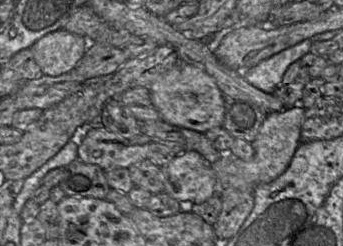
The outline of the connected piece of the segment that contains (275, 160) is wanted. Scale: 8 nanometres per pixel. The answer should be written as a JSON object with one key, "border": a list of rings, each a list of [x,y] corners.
{"border":[[[302,106],[285,108],[279,112],[267,114],[255,140],[251,142],[255,154],[251,161],[244,161],[231,154],[224,154],[221,159],[212,163],[212,169],[221,187],[232,187],[261,183],[270,183],[288,168],[298,146],[301,143],[301,127],[305,109]]]}

